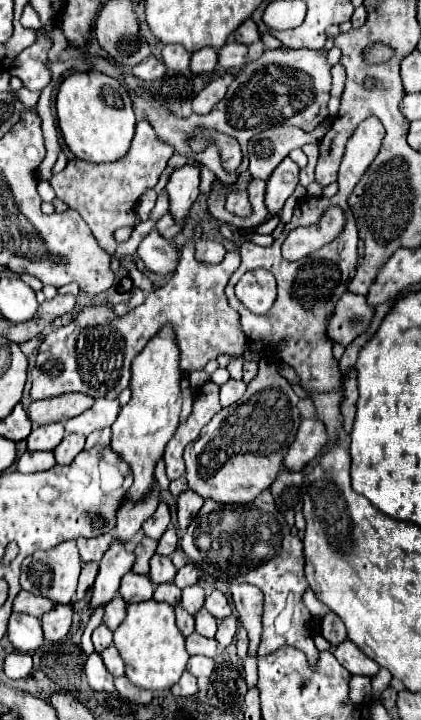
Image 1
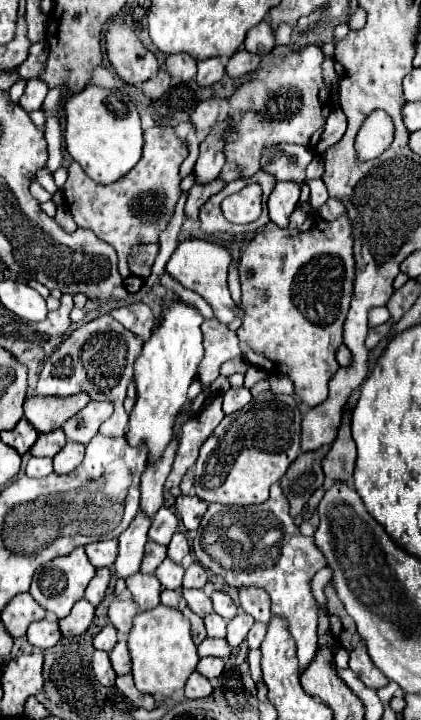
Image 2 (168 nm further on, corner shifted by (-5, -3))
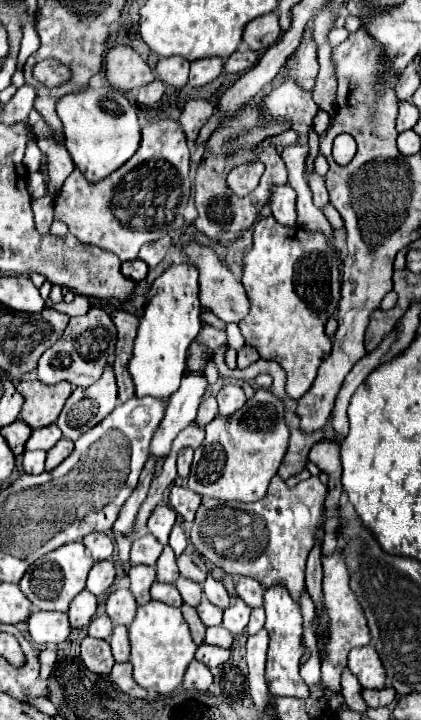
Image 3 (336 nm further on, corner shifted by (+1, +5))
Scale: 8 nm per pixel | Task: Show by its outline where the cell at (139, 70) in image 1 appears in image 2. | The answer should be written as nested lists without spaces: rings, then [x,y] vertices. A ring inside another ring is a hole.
[[[160,70],[154,80],[148,80],[146,84],[142,84],[142,92],[150,100],[158,100],[168,88],[170,88],[170,74],[164,70]]]

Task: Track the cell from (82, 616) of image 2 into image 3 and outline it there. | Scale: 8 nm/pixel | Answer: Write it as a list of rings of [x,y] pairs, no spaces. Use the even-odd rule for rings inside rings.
[[[84,590],[84,592],[80,592],[80,596],[76,596],[76,600],[72,600],[72,604],[68,608],[70,626],[72,628],[88,626],[94,614],[96,614],[96,596],[90,594],[88,590]]]

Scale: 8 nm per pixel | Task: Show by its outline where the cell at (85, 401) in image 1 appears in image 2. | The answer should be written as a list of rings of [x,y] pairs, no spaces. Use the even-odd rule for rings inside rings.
[[[86,392],[74,396],[32,396],[24,402],[24,418],[42,434],[58,430],[64,426],[74,412],[82,410],[88,404],[90,396]]]

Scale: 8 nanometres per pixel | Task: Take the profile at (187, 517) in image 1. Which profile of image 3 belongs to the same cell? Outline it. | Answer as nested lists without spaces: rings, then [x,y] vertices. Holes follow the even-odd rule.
[[[172,486],[170,490],[170,506],[186,520],[192,522],[194,514],[200,506],[200,496],[196,492],[192,492],[186,486]]]

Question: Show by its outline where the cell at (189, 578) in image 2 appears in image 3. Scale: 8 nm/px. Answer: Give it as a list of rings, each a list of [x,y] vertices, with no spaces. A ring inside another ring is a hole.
[[[182,554],[182,556],[178,556],[178,568],[180,568],[180,574],[184,578],[194,580],[198,584],[202,584],[204,578],[208,576],[206,564],[196,554]]]

